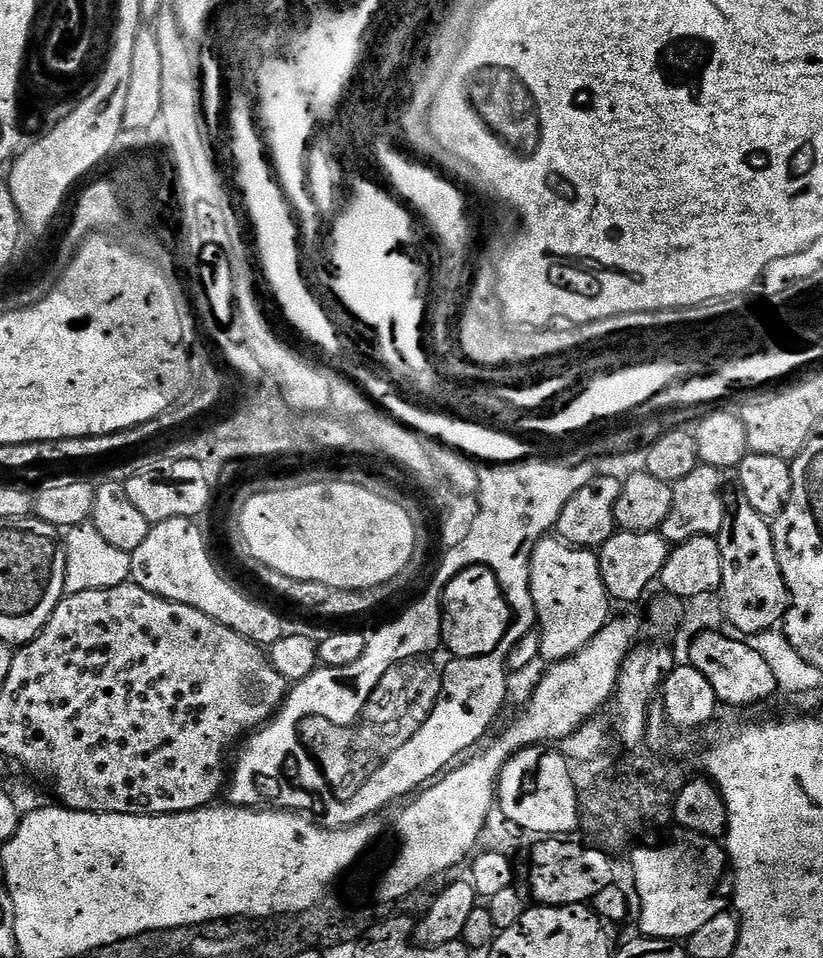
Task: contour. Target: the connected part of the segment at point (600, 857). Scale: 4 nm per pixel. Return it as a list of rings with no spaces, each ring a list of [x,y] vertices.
[[[548,838],[530,848],[528,856],[528,888],[537,905],[584,904],[610,884],[609,857],[595,846],[583,848],[580,844],[567,844],[564,838]]]

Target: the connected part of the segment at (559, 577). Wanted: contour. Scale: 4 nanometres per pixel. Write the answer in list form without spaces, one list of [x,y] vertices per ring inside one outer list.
[[[559,538],[538,542],[530,562],[530,590],[536,603],[540,654],[548,662],[581,652],[613,615],[614,604],[600,569],[599,555],[586,548],[573,548]]]

